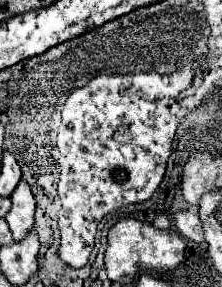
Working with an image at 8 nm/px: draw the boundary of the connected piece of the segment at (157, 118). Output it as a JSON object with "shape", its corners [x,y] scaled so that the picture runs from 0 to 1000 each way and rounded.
{"shape":[[[446,258],[383,300],[329,314],[293,348],[266,432],[266,690],[284,725],[266,732],[275,857],[266,892],[320,934],[392,920],[428,850],[428,808],[455,760],[572,711],[671,697],[743,606],[752,551],[770,537],[770,488],[815,411],[878,376],[896,328],[833,328],[869,300],[878,265],[851,258]]]}

